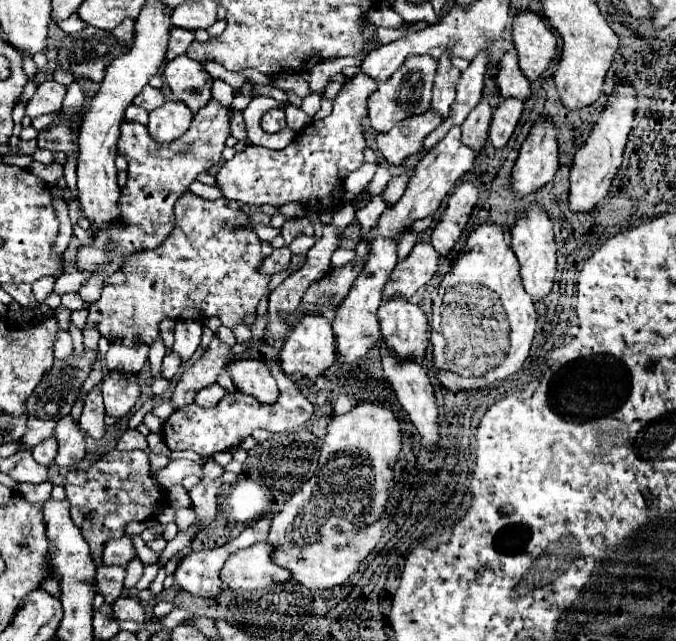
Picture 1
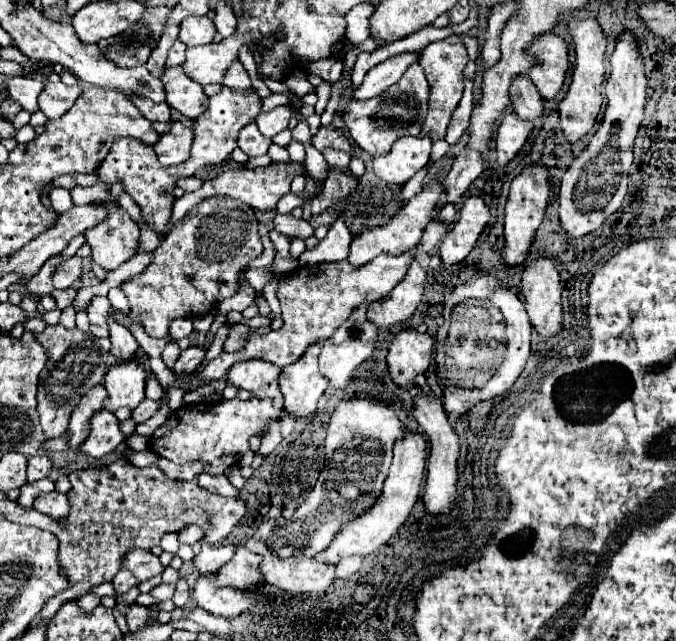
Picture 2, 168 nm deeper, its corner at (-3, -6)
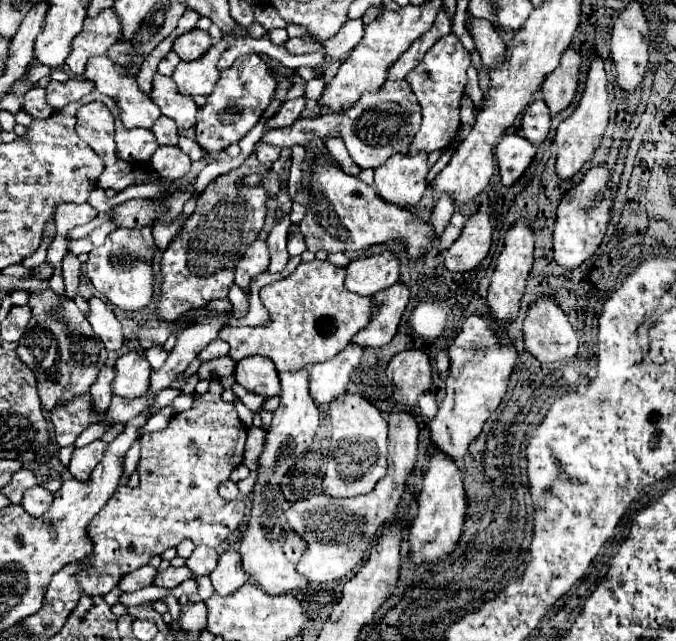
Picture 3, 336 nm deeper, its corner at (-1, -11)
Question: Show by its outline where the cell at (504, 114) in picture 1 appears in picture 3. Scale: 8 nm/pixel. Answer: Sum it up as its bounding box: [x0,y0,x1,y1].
[497,133,537,187]

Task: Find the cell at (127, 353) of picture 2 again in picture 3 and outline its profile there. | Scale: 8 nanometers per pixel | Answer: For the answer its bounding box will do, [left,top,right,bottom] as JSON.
[87,297,123,351]

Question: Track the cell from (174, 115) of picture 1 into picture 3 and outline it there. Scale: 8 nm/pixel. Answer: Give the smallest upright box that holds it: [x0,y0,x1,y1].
[149,147,191,181]

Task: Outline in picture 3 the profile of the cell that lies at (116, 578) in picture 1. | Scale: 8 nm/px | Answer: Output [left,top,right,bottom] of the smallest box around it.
[119,565,157,591]

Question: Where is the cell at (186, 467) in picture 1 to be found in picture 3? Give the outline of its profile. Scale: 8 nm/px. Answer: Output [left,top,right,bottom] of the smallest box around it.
[221,479,239,501]

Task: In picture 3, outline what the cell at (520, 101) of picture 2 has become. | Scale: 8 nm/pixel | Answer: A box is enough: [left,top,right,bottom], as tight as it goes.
[521,101,551,145]

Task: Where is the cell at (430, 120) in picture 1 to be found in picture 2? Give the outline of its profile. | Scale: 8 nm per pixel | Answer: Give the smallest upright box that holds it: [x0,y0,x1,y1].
[373,136,429,184]

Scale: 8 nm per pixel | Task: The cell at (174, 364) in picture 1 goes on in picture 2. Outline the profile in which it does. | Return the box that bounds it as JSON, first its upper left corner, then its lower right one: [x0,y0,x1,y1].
[171,346,205,376]

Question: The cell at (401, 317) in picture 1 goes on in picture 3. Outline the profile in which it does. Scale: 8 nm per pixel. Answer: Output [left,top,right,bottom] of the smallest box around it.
[387,349,431,407]

